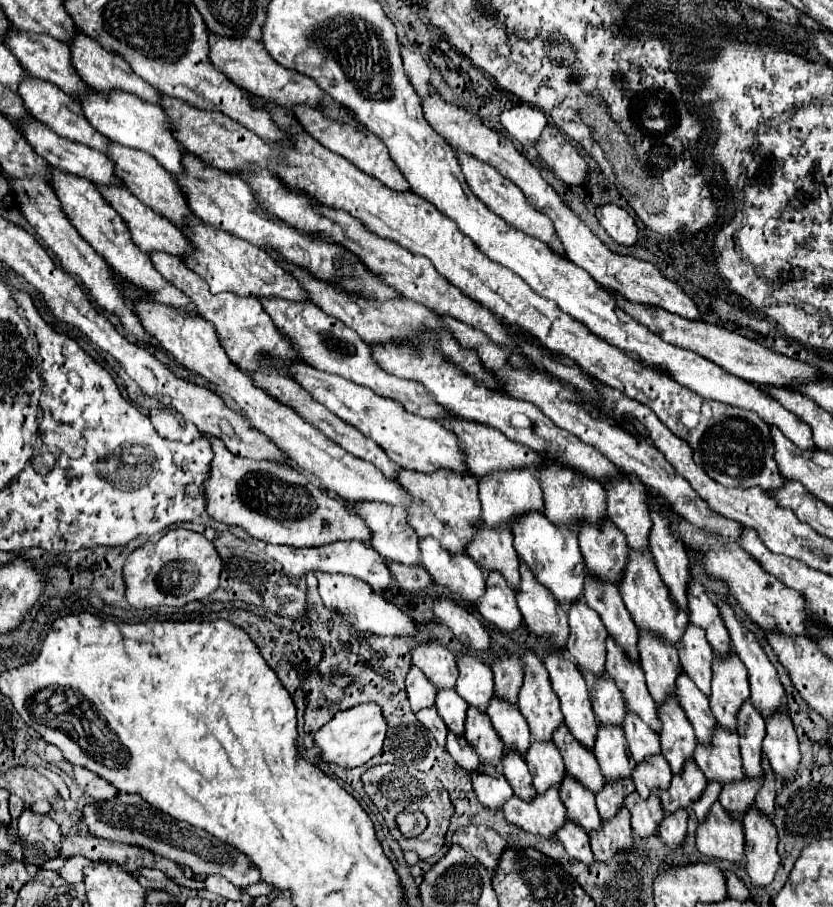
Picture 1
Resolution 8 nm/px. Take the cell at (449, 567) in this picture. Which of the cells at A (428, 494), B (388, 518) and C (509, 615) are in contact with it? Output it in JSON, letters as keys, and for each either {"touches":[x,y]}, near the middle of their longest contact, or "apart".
{"A":{"touches":[441,545]},"B":{"touches":[419,549]},"C":{"touches":[484,590]}}

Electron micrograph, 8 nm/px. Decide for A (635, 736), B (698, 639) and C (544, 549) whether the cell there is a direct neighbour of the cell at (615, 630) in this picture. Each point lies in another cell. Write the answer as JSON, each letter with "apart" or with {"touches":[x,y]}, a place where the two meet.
{"A":"apart","B":"apart","C":{"touches":[584,585]}}

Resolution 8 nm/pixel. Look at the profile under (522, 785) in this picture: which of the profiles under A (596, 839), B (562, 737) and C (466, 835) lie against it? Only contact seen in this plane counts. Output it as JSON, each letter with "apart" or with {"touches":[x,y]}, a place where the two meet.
{"A":"apart","B":"apart","C":"apart"}

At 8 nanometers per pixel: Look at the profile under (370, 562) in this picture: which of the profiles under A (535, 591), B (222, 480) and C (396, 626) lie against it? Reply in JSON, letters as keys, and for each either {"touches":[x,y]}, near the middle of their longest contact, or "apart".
{"A":"apart","B":{"touches":[314,546]},"C":{"touches":[353,576]}}

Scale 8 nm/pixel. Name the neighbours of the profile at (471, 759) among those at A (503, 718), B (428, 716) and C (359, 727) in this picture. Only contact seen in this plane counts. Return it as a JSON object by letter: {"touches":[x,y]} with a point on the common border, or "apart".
{"A":"apart","B":{"touches":[445,738]},"C":"apart"}

